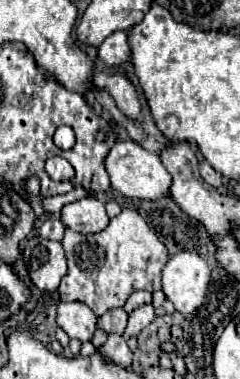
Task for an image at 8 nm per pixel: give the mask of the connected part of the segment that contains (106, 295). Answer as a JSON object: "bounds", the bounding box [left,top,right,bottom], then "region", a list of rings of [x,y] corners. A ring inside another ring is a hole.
{"bounds":[57,208,167,316],"region":[[[125,208],[95,236],[65,230],[61,244],[67,256],[67,274],[57,288],[61,302],[79,300],[101,316],[105,310],[121,308],[137,290],[161,290],[161,270],[167,262],[167,248],[137,210]]]}

